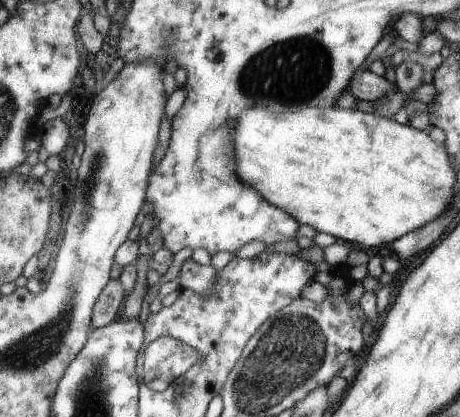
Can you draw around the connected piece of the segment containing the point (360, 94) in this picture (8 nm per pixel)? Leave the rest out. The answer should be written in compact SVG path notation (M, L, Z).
M359 69L357 71L354 72L354 76L350 76L345 89L354 99L374 102L395 88L395 84L388 82L384 77L376 76L368 69L362 72Z

